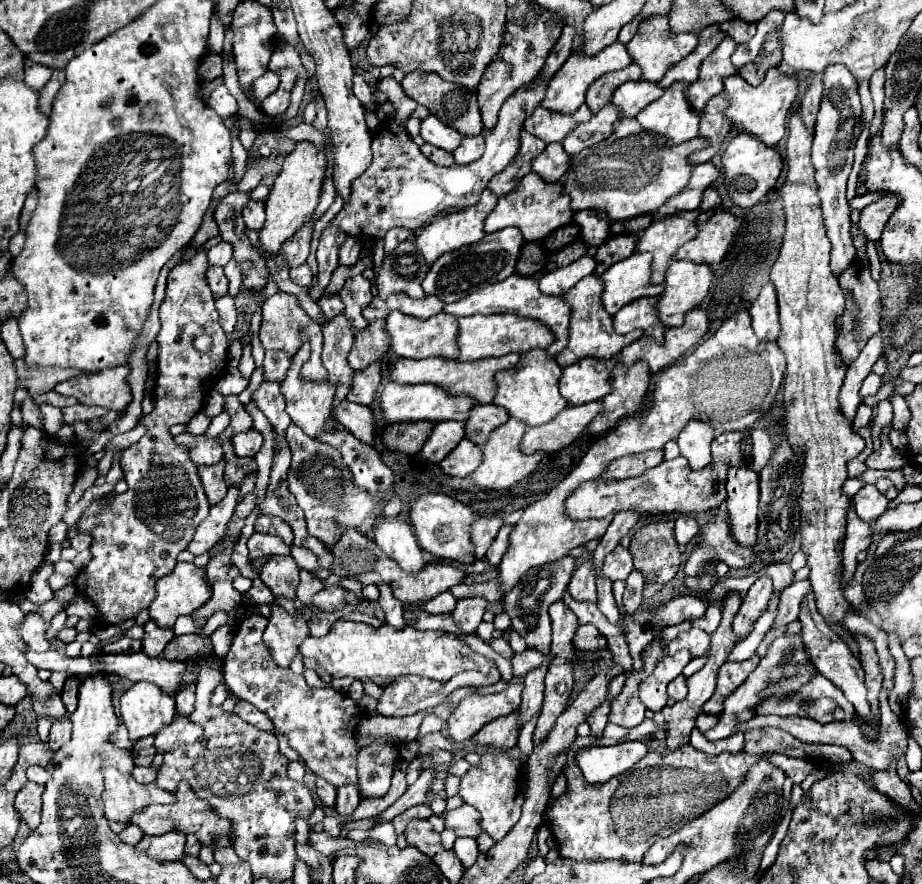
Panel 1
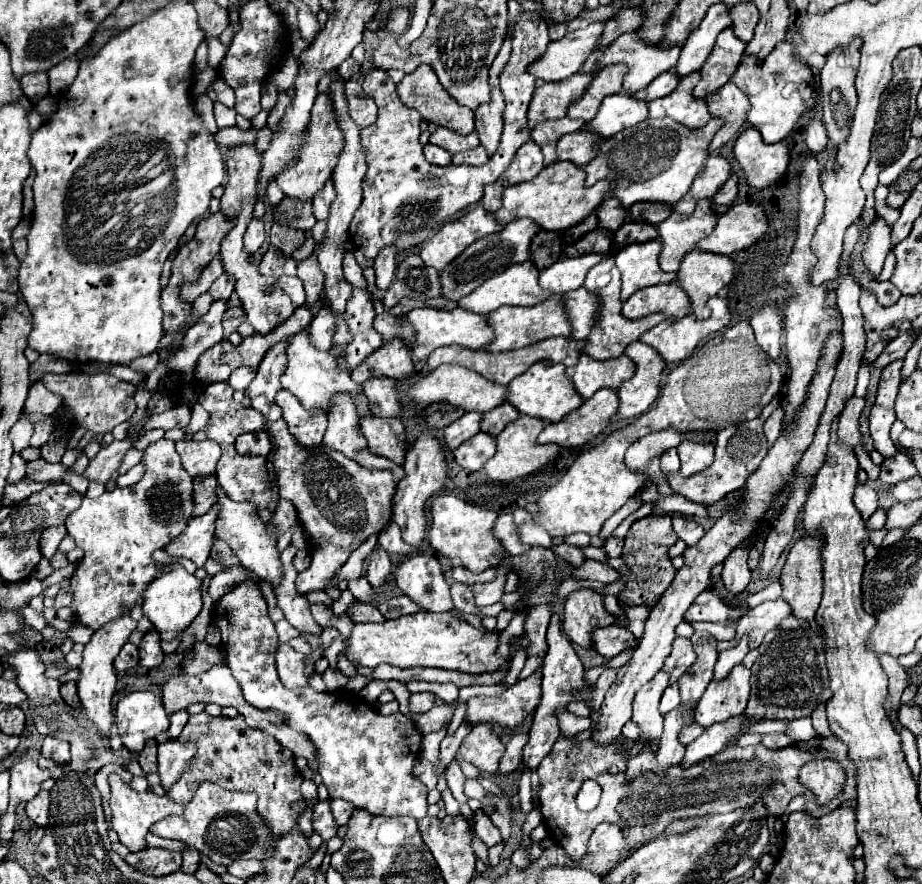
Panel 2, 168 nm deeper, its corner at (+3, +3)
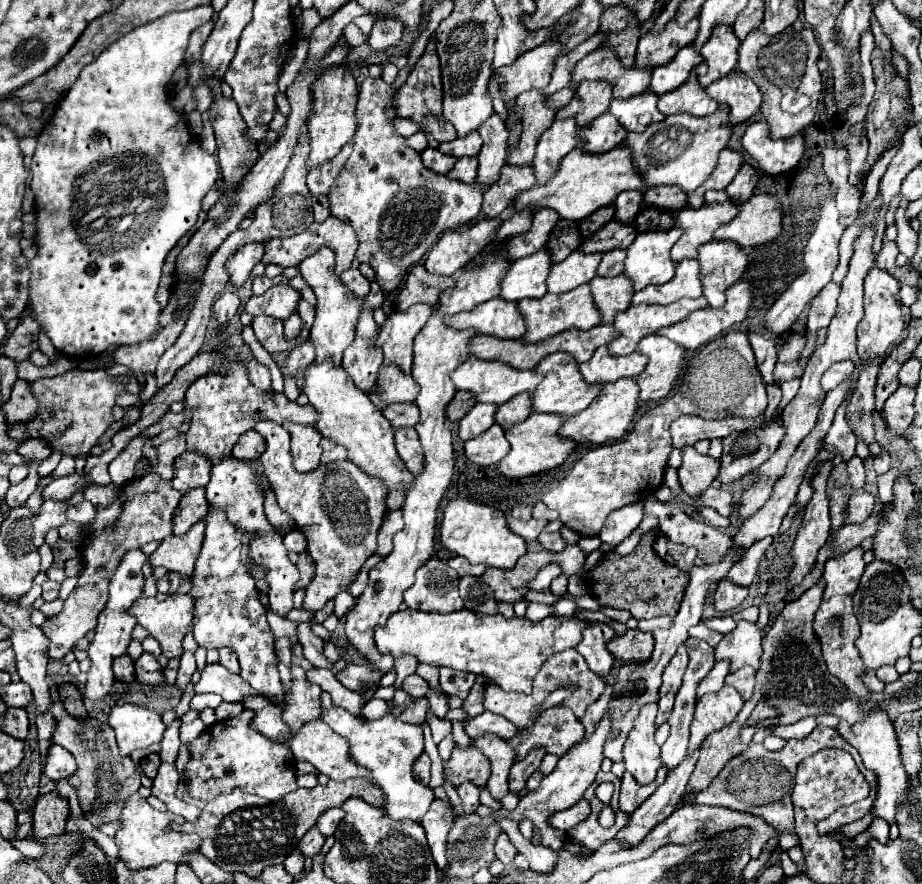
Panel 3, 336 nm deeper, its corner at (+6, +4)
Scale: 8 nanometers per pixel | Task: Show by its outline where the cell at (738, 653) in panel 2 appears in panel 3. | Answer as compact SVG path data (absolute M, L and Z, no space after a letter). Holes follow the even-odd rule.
M726 660L716 662L716 666L708 672L708 676L698 684L698 688L696 688L696 698L702 698L702 696L708 694L708 692L718 692L718 690L724 686L724 678L726 678L728 670L730 670L730 666L726 664Z

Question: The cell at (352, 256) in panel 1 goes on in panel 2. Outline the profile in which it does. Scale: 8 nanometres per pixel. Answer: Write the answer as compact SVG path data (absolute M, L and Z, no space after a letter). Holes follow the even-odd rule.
M345 253L345 257L343 257L343 271L345 271L345 279L347 279L351 285L363 287L363 289L367 287L365 279L363 279L363 269L357 265L353 253Z

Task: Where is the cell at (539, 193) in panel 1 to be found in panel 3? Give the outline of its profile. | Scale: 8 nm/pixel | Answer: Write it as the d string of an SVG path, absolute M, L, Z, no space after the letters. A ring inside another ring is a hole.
M620 144L614 150L592 154L582 152L582 148L576 148L562 160L560 172L550 180L546 186L532 186L530 190L522 192L518 196L516 206L536 206L536 208L552 208L566 220L582 220L596 212L602 206L614 204L616 196L624 190L638 190L642 188L642 176L638 174L636 166L632 164L632 152L628 146Z

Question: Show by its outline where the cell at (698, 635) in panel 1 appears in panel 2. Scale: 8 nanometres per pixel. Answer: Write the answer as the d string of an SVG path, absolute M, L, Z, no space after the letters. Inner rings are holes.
M677 637L673 641L673 651L671 655L665 659L665 671L671 675L671 683L677 681L697 659L697 653L693 651L693 645L689 639L685 637Z

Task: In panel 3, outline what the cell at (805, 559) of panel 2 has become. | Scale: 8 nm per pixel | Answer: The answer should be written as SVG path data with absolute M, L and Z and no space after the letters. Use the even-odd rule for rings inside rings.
M832 460L824 462L818 472L812 478L812 488L814 496L806 504L806 514L802 520L802 528L796 536L794 548L792 548L792 558L794 558L794 568L788 578L788 588L794 588L800 584L810 568L816 562L818 550L828 542L830 538L830 514L828 514L828 478L832 470Z

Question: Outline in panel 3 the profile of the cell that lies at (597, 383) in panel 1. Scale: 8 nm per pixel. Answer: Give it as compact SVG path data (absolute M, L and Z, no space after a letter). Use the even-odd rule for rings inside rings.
M602 346L588 362L580 364L580 372L588 384L606 384L620 378L636 378L646 364L648 358L638 350L628 356L612 356L608 354L608 348Z

